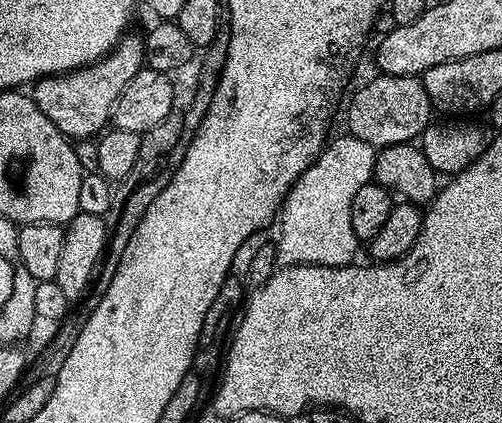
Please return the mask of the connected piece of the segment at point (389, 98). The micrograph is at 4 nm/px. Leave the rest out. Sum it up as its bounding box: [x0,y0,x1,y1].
[347,74,433,149]

